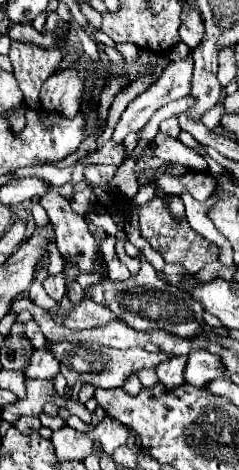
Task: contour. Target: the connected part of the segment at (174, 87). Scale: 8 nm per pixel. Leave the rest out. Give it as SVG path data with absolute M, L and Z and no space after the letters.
M192 58L170 62L164 74L160 76L160 80L154 82L146 92L142 92L136 100L128 104L118 126L114 128L112 140L116 144L122 144L124 136L128 132L142 130L158 108L162 108L172 100L180 100L188 96L192 90L192 70L194 70Z

